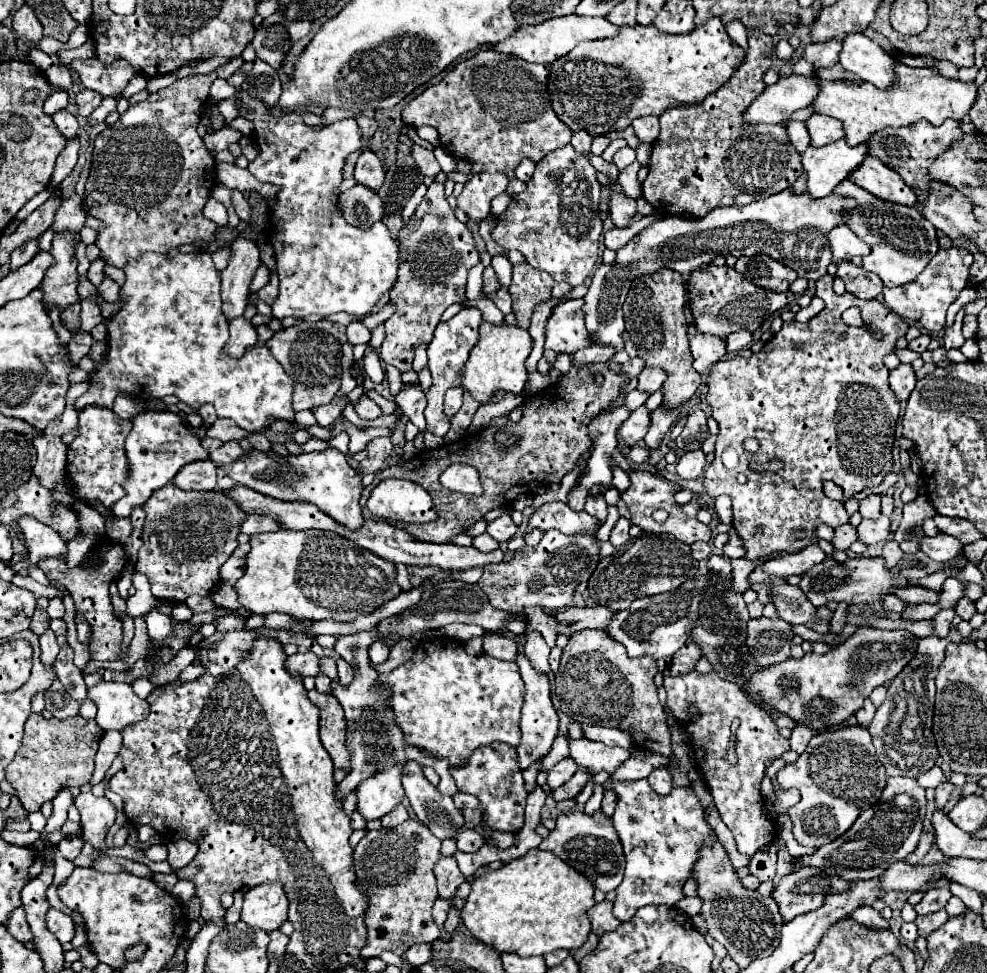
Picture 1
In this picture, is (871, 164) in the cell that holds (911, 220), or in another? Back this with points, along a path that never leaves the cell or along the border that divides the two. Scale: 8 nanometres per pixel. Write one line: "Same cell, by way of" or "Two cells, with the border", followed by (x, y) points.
Two cells, with the border (848, 180), (868, 191), (868, 194), (875, 195), (877, 199), (882, 199), (884, 202), (898, 203), (907, 207), (917, 206)

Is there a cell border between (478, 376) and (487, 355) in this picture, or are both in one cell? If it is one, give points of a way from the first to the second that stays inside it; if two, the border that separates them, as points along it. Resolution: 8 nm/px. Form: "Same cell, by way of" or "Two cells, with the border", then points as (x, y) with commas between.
Same cell, by way of (482, 366)

